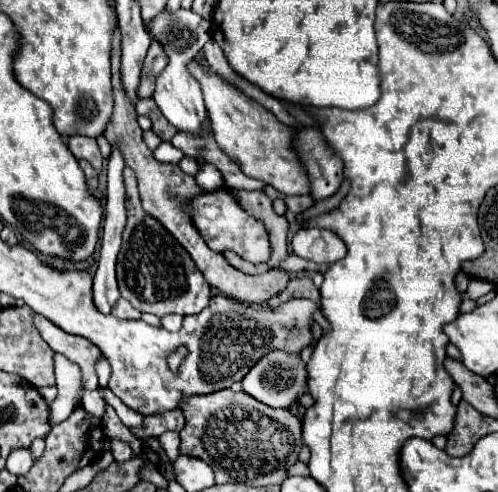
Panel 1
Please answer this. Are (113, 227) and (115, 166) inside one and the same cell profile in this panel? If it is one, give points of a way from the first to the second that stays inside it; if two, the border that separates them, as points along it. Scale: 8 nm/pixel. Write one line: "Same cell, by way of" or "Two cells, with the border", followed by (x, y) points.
Same cell, by way of (115, 197)

